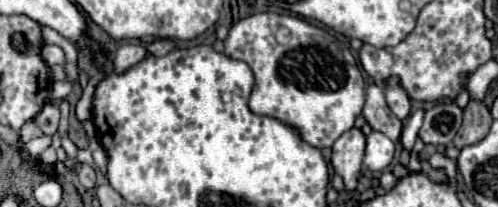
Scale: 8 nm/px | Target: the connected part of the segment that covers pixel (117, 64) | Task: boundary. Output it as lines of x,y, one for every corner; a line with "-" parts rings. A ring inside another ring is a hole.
122,45
116,53
116,57
112,59
112,71
114,73
124,73
128,71
130,67
134,67
136,63
140,63
146,55
146,49
142,45

